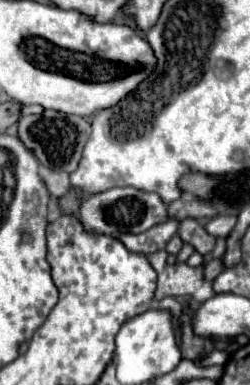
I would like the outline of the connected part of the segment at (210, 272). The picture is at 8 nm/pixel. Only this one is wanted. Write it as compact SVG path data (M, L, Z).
M211 259L203 265L203 273L207 281L213 281L221 271L223 271L223 259Z

